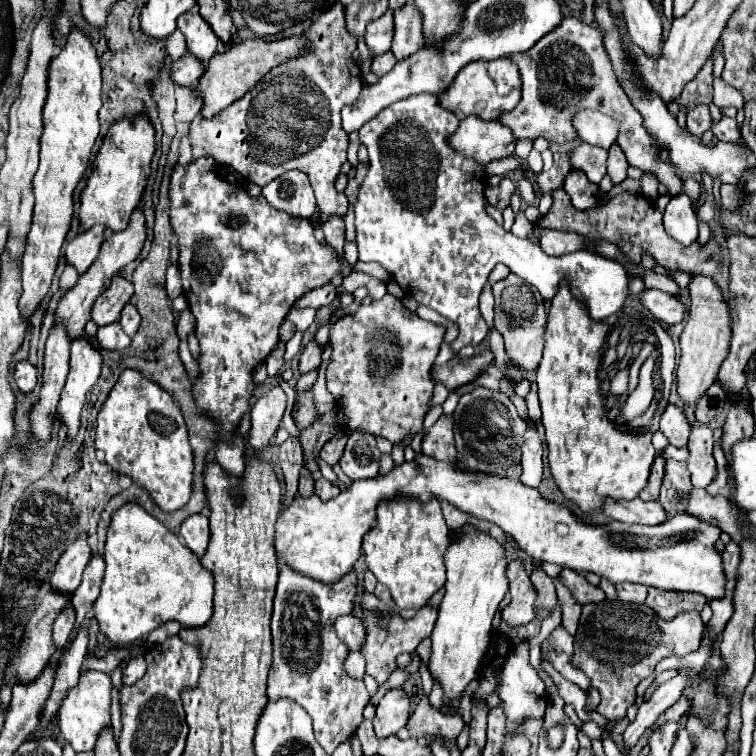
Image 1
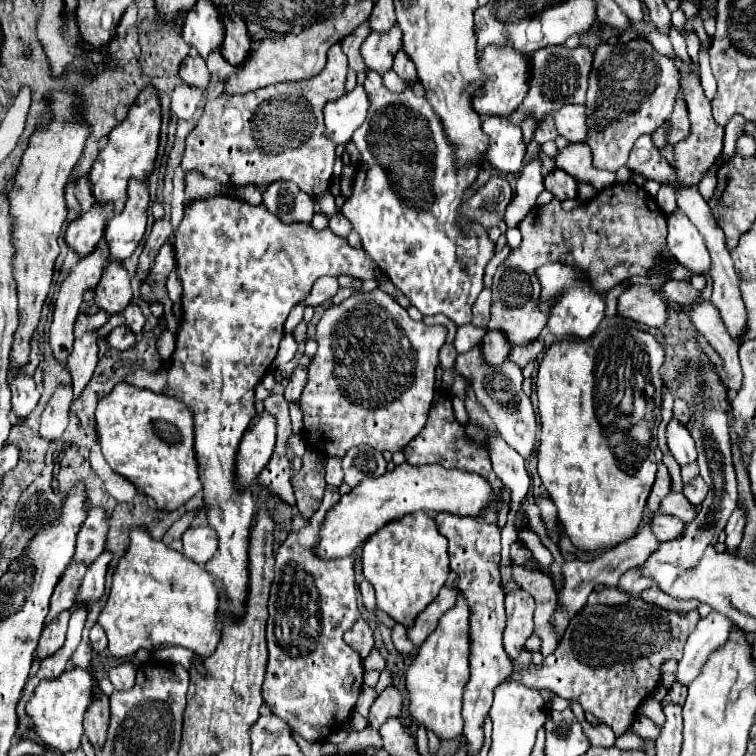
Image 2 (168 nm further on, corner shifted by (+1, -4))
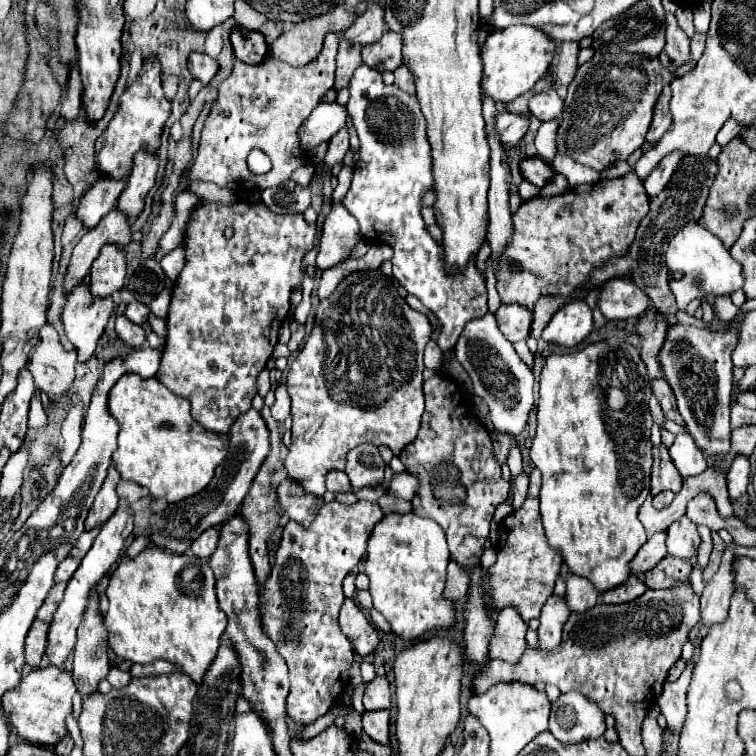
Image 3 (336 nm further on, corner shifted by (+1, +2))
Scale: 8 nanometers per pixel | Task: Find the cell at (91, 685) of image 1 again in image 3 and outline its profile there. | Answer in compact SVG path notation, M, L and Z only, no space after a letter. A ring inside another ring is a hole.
M56 666L36 668L22 676L18 688L4 694L2 708L4 708L4 714L8 716L10 728L14 728L22 740L30 744L54 746L58 740L62 740L68 734L64 720L72 712L74 692L76 692L76 686L70 672L58 670Z

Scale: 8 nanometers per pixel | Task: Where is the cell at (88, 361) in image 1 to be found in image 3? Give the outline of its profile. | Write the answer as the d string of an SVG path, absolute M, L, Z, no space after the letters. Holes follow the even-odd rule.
M86 282L74 286L74 290L70 292L62 320L66 336L78 350L80 362L86 362L96 350L112 310L114 310L112 296L104 298L94 296Z

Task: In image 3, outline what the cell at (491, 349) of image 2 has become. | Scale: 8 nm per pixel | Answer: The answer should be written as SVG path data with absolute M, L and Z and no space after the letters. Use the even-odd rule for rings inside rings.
M500 304L496 310L498 328L506 334L506 338L514 344L518 340L526 340L530 336L532 312L520 304Z

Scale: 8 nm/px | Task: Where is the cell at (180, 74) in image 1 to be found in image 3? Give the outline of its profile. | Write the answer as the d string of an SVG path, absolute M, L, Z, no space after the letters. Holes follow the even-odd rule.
M192 52L188 58L188 70L196 80L200 80L206 86L218 72L218 62L204 52Z

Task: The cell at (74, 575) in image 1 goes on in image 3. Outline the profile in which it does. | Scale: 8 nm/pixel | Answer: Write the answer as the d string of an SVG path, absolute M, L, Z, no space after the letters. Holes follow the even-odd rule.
M110 466L106 482L102 484L102 490L96 494L94 504L88 512L88 518L86 518L86 528L88 530L106 522L106 518L110 518L110 514L114 514L114 510L118 508L118 494L116 494L118 480L120 480L118 470L114 466Z

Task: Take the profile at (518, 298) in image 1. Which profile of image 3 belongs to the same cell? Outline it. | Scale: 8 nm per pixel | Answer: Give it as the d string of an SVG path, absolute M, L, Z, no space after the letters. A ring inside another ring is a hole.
M628 172L620 178L614 178L614 180L598 180L594 184L582 184L582 186L576 186L572 190L568 190L566 194L560 194L560 196L552 196L552 198L544 198L544 196L536 196L532 200L526 200L522 202L522 206L514 212L514 236L512 236L512 244L508 246L506 254L502 256L502 262L500 262L500 274L498 274L498 294L502 298L504 304L522 304L526 306L528 310L532 310L532 306L536 304L536 300L540 296L546 296L546 294L570 294L574 292L576 288L582 288L588 280L588 274L596 268L596 266L602 266L608 258L612 256L618 256L618 254L624 254L630 246L630 242L634 240L634 234L636 234L636 228L638 228L638 222L646 216L646 210L648 210L648 204L650 204L650 198L646 196L644 192L644 186L642 186L642 180L636 176L636 172Z

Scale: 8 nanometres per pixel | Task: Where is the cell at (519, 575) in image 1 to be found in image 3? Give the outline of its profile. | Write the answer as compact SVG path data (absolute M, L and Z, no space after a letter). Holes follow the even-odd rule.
M514 608L498 612L494 636L488 646L488 658L516 664L526 650L526 630L528 624L522 624L522 618L520 614L516 614Z

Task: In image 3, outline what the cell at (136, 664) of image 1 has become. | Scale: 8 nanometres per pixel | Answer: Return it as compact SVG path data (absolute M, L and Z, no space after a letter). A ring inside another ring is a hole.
M110 668L106 680L110 682L112 688L122 688L122 686L126 686L126 682L130 682L130 674L120 668Z

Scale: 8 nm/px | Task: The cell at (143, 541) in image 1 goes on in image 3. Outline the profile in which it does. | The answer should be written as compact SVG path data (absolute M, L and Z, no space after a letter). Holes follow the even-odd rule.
M144 550L136 558L122 556L118 568L112 572L108 582L108 612L104 616L108 628L108 644L116 656L138 662L152 664L154 660L168 660L182 670L182 674L190 676L194 684L202 682L204 672L214 660L220 636L226 630L226 614L220 610L216 600L216 580L208 566L208 560L196 558L196 568L186 554L162 554L160 550Z

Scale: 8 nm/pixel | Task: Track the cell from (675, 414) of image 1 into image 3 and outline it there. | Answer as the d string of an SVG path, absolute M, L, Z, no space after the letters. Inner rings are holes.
M678 434L676 436L676 440L670 448L670 456L672 456L674 466L678 468L682 478L698 476L706 470L704 454L696 448L692 436L688 436L688 434Z

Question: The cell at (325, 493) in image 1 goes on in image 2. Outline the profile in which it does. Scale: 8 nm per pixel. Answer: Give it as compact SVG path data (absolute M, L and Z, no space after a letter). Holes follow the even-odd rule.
M326 490L324 498L320 502L320 508L314 512L310 518L310 526L304 528L302 532L290 532L288 538L282 542L282 546L276 552L276 576L272 582L272 592L270 592L270 602L268 602L268 672L264 678L264 702L270 708L272 714L280 716L298 732L306 742L322 742L324 732L326 732L326 722L338 722L336 714L338 712L352 712L360 690L362 690L362 660L354 648L350 648L342 634L350 630L360 616L358 610L358 590L356 590L356 580L354 580L354 560L360 556L360 548L354 556L342 558L336 562L328 560L318 560L314 556L314 544L318 542L318 526L324 520L326 512L334 502L338 502L340 494L338 490Z

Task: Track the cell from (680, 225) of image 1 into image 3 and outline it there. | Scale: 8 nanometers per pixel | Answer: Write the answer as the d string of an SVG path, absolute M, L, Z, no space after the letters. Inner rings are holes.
M700 224L684 226L670 242L666 252L666 266L670 274L682 274L680 278L670 280L670 290L676 296L678 310L684 312L692 300L706 302L708 296L730 296L732 292L740 290L744 284L742 264L736 262L730 252L724 248L718 236L710 234Z

